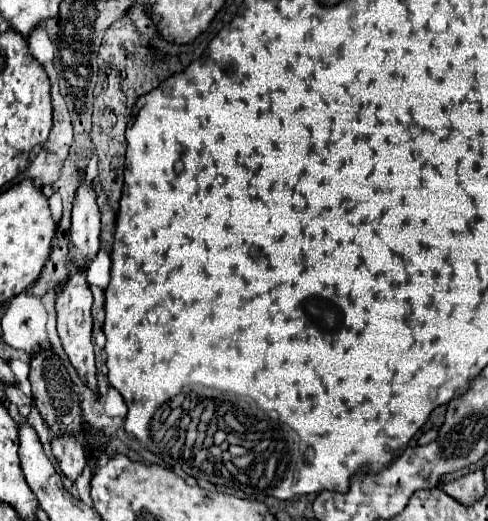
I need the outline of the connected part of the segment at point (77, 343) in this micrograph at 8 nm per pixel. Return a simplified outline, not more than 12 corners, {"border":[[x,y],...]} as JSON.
{"border":[[85,270],[57,294],[57,332],[93,394],[93,296]]}

